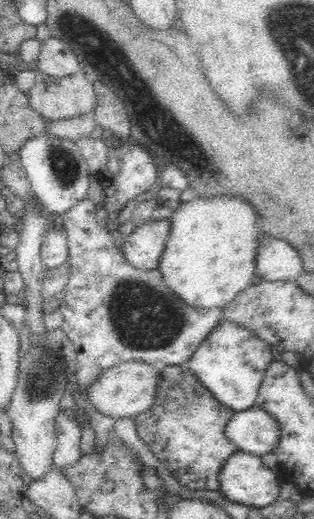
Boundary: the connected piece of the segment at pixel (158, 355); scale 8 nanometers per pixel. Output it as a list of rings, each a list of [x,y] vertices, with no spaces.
[[[84,198],[71,211],[60,215],[58,224],[68,234],[69,279],[59,296],[59,310],[63,315],[61,328],[68,334],[76,348],[78,373],[72,395],[78,393],[88,401],[88,391],[104,371],[116,364],[130,360],[144,360],[162,366],[181,365],[188,361],[208,334],[215,331],[225,320],[220,306],[199,307],[178,296],[168,286],[160,269],[139,269],[126,260],[122,250],[114,246],[111,231],[96,220],[96,203]]]

